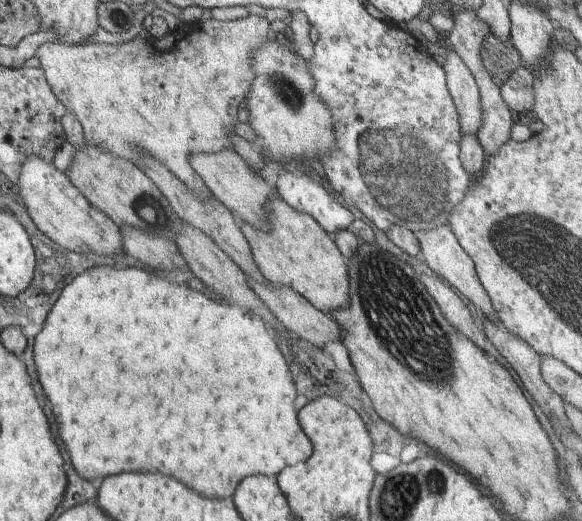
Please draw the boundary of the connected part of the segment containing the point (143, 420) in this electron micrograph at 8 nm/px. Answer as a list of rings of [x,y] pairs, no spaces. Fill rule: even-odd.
[[[121,263],[119,267],[97,266],[76,274],[64,287],[56,307],[48,314],[44,329],[39,331],[34,342],[34,361],[40,377],[40,385],[50,401],[52,413],[56,417],[58,435],[70,451],[70,459],[78,471],[78,477],[94,481],[96,477],[108,477],[124,471],[160,471],[172,475],[188,487],[194,487],[206,497],[230,499],[244,478],[253,475],[277,476],[287,467],[304,463],[314,453],[314,444],[299,422],[299,413],[294,409],[296,385],[294,385],[292,368],[286,363],[284,353],[278,347],[277,336],[266,329],[266,323],[247,309],[231,302],[222,303],[208,297],[202,290],[191,288],[188,283],[178,285],[174,280],[162,279],[154,275],[152,269],[140,269],[133,263]],[[76,337],[74,349],[66,349],[70,339]],[[52,343],[54,343],[54,361],[52,363]],[[68,361],[68,363],[66,363]],[[72,361],[72,363],[70,363]]]

